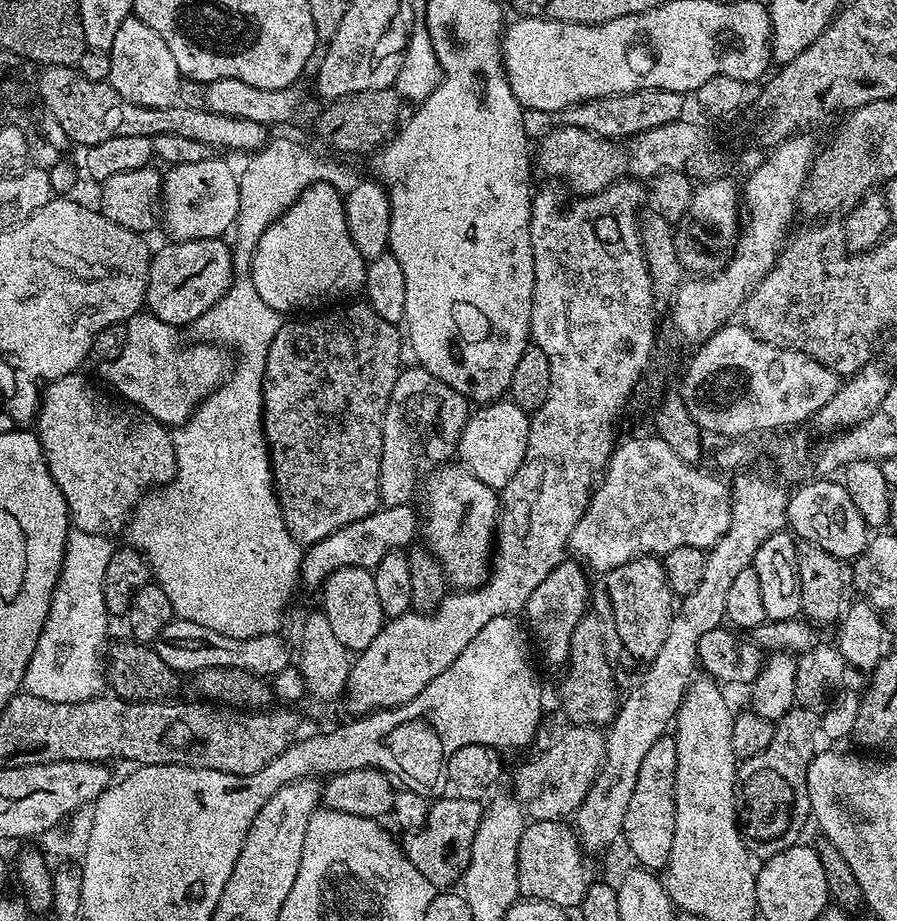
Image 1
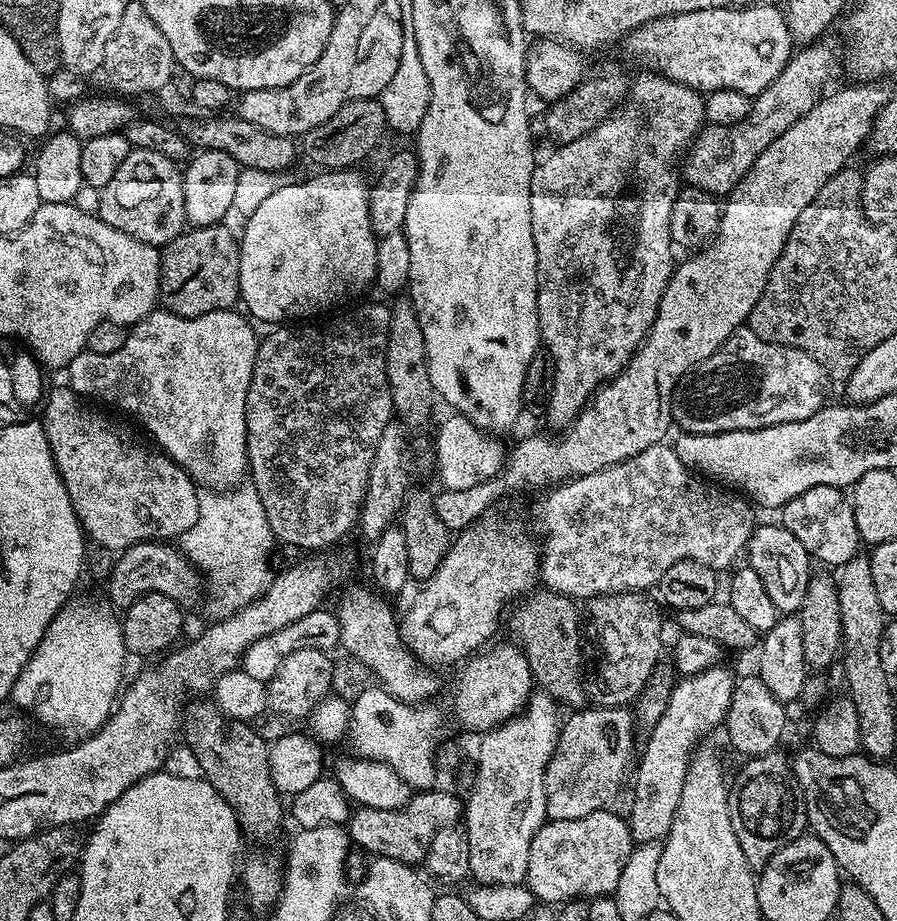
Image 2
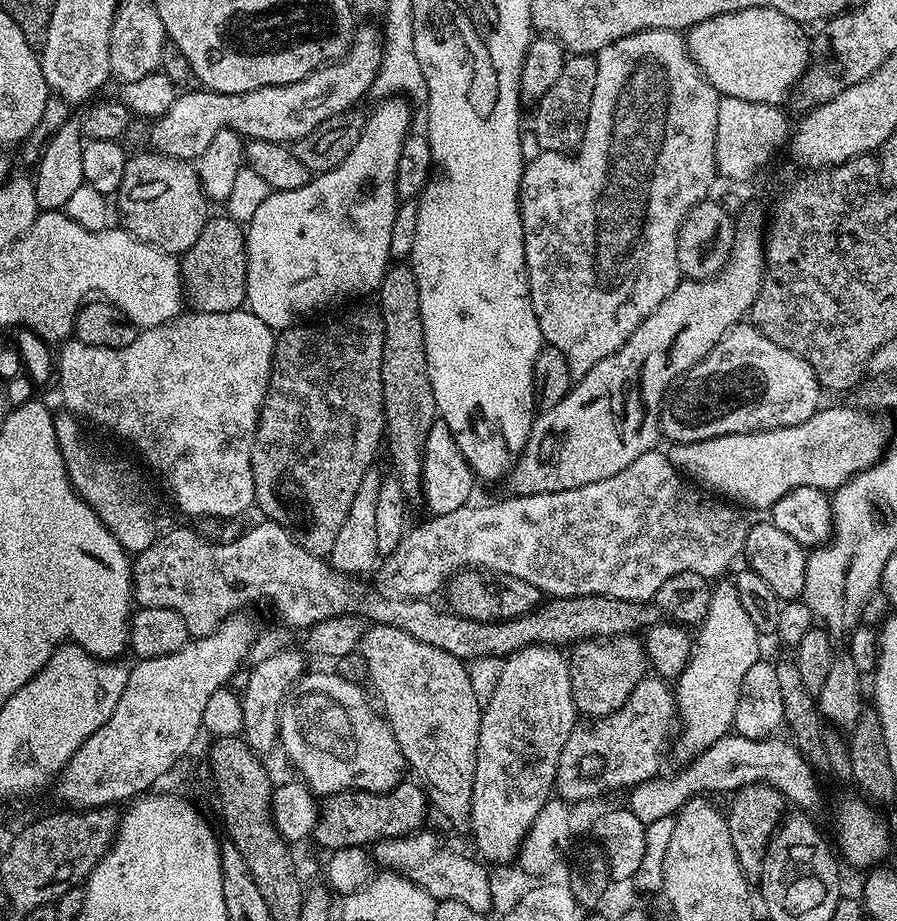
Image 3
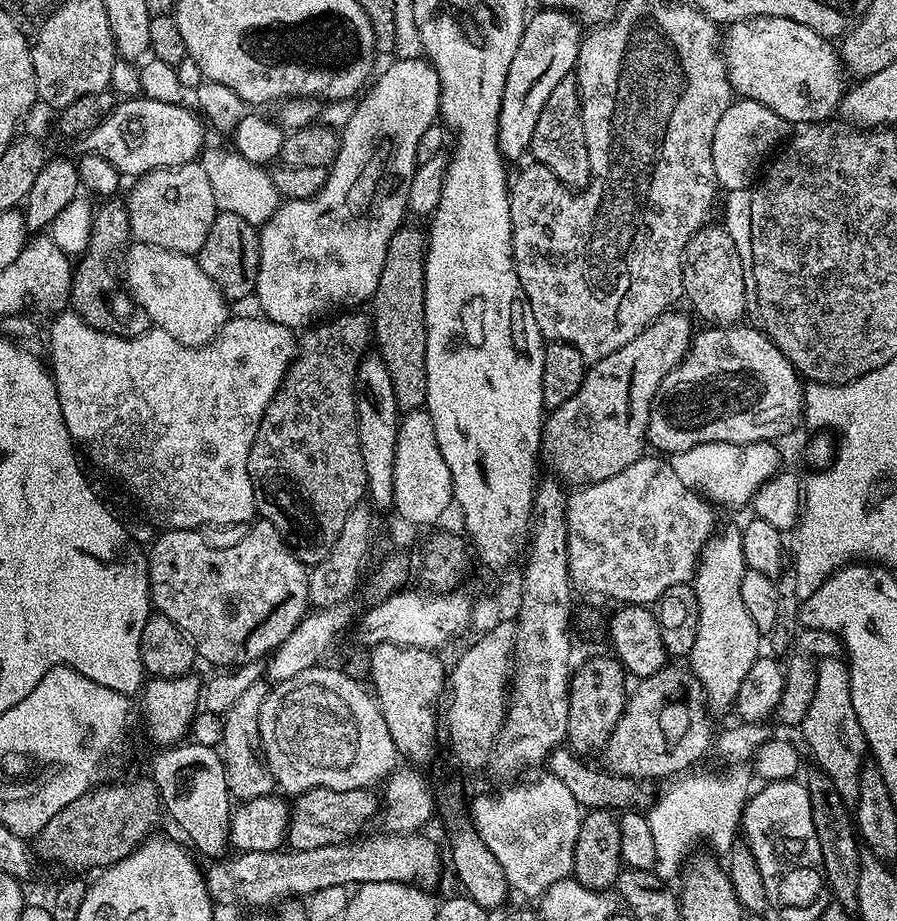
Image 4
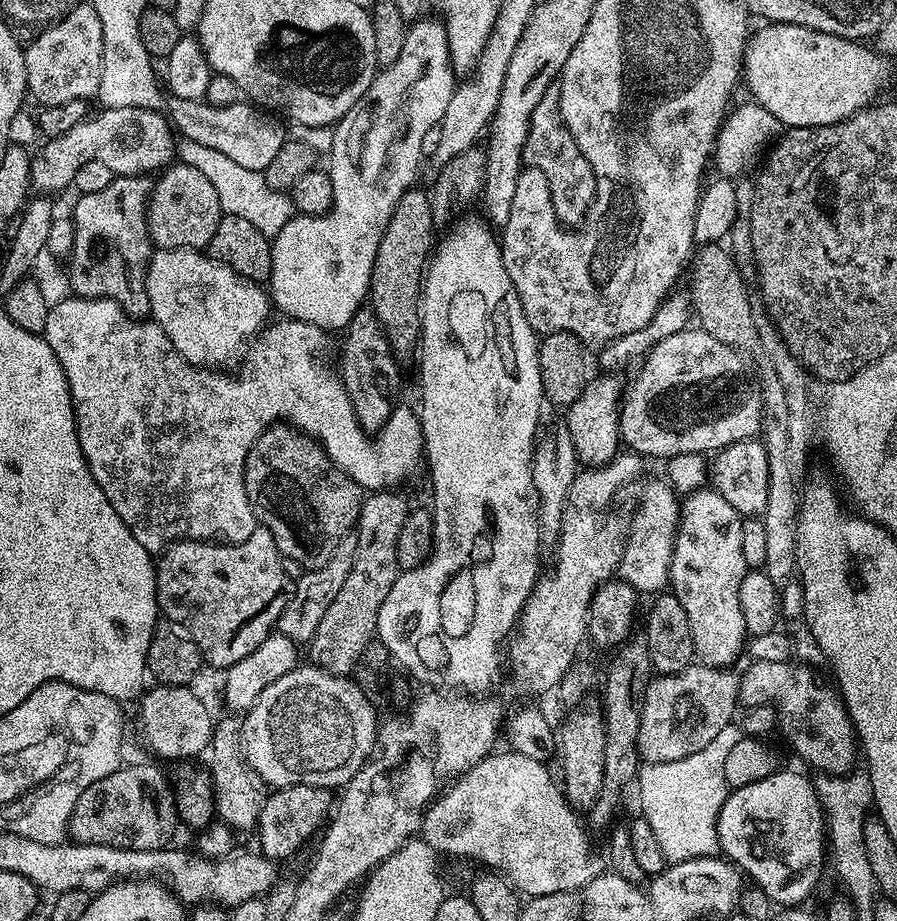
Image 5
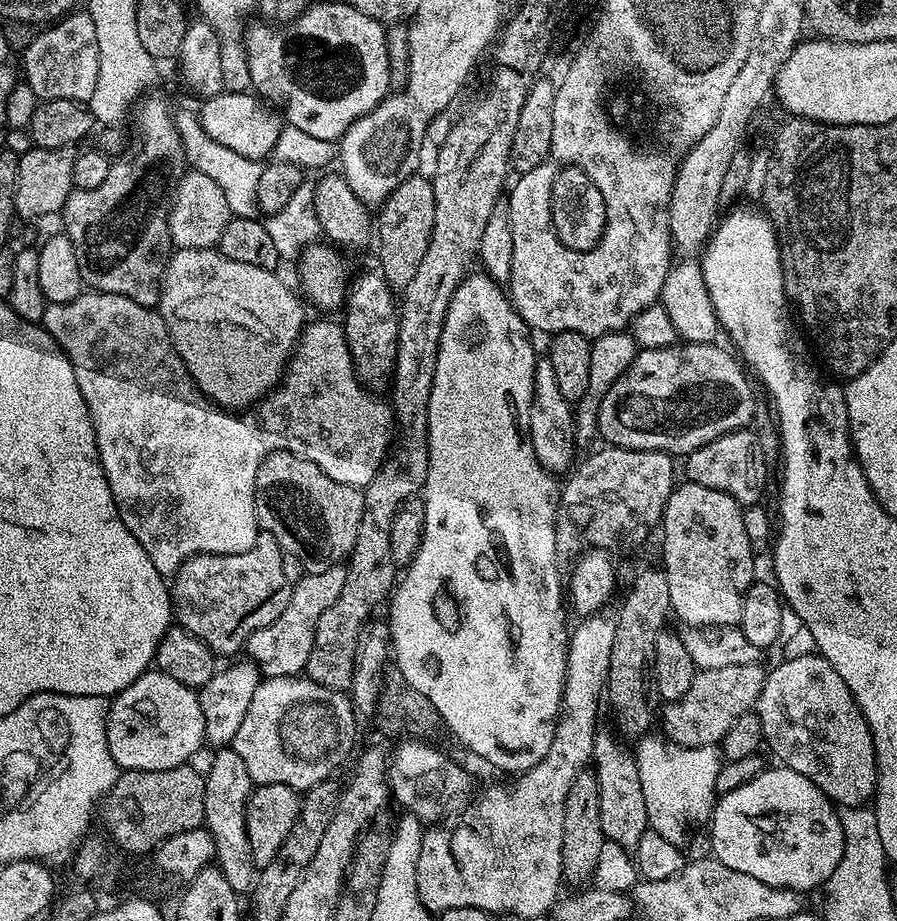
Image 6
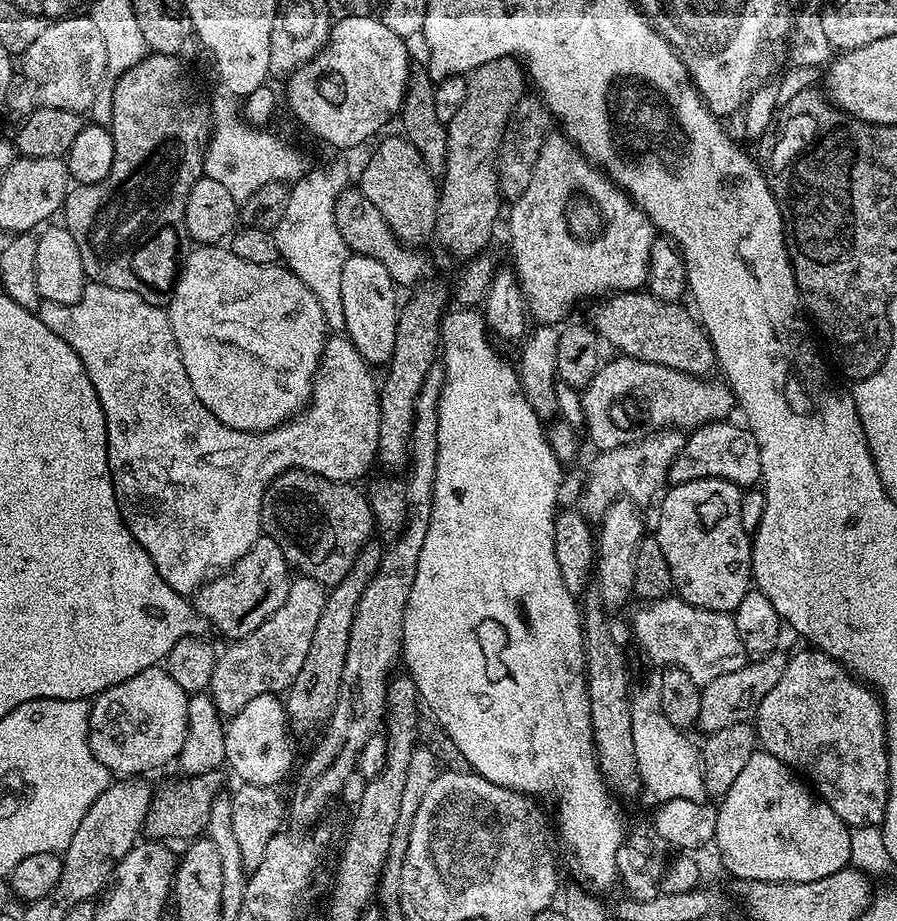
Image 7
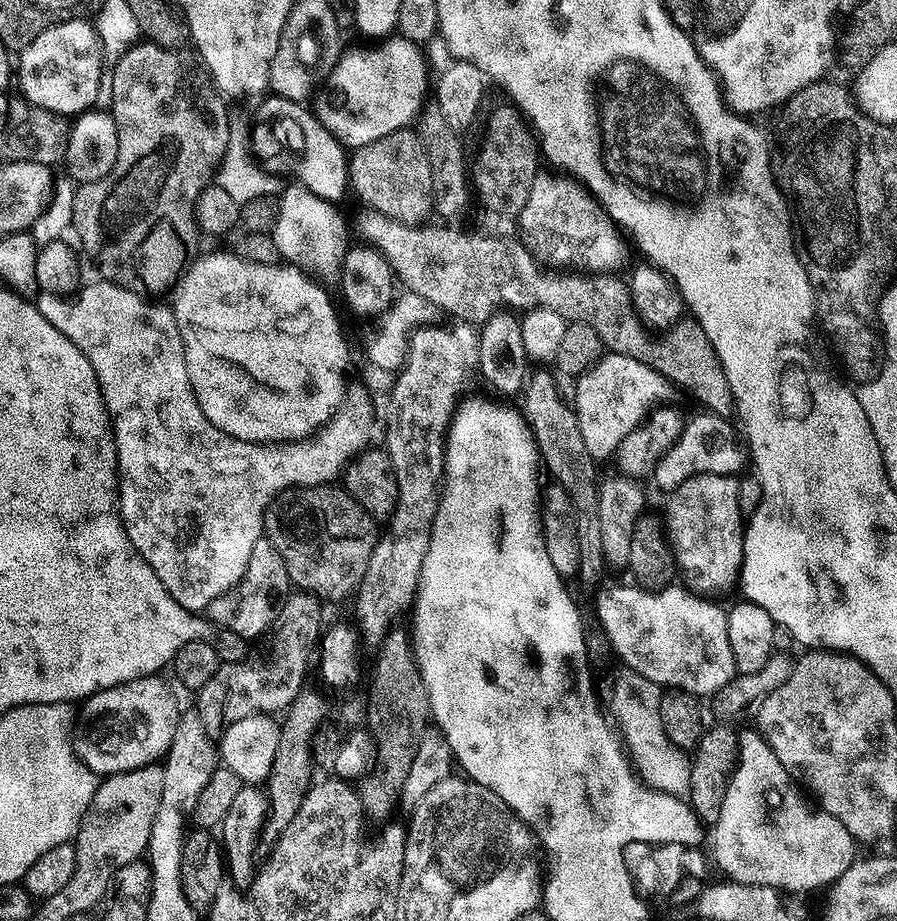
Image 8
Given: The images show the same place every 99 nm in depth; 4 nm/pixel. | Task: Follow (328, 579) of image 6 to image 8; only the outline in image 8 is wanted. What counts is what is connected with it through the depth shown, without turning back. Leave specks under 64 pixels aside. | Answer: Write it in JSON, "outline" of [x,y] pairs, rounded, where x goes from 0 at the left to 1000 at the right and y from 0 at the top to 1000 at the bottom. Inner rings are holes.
{"outline":[[[333,641],[317,648],[308,674],[298,687],[299,713],[291,721],[278,719],[250,719],[245,726],[221,748],[223,756],[216,764],[217,772],[223,774],[232,794],[237,797],[249,796],[265,780],[282,777],[285,773],[308,775],[308,772],[320,770],[330,761],[339,743],[339,729],[343,725],[343,716],[349,716],[350,705],[359,689],[357,682],[357,660],[359,653],[353,647]]]}

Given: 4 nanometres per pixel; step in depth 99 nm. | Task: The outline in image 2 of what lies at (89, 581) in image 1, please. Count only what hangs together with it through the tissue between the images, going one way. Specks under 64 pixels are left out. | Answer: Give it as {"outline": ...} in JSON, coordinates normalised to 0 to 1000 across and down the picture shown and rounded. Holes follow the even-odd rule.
{"outline":[[[87,651],[67,660],[51,680],[47,697],[20,732],[20,740],[16,740],[11,760],[22,771],[40,769],[47,785],[76,799],[93,801],[108,795],[127,772],[139,742],[140,705],[137,689],[116,691],[115,667],[105,657]]]}

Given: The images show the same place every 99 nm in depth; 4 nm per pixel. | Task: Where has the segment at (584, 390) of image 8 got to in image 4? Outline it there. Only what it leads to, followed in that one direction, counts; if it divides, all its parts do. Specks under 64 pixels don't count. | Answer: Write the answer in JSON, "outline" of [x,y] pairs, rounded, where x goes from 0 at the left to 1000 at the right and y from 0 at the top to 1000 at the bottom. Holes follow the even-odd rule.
{"outline":[[[789,354],[786,360],[777,359],[771,369],[771,377],[767,379],[763,392],[751,402],[747,402],[747,406],[742,406],[742,410],[738,410],[738,419],[734,419],[731,431],[727,438],[725,445],[725,458],[722,459],[721,481],[727,482],[732,492],[748,493],[750,491],[759,491],[760,489],[769,489],[769,484],[783,484],[792,480],[814,480],[815,482],[849,482],[853,480],[868,479],[868,473],[874,473],[877,469],[883,469],[887,464],[893,464],[894,453],[896,450],[896,430],[894,409],[883,394],[872,384],[872,380],[867,380],[867,376],[856,365],[856,362],[843,356],[827,356],[828,354]]]}

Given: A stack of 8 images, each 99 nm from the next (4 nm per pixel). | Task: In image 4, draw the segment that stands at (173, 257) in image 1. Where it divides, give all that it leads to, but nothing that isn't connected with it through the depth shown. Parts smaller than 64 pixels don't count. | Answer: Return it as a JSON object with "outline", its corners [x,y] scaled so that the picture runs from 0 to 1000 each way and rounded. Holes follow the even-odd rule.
{"outline":[[[242,229],[239,245],[234,245],[230,263],[225,263],[221,281],[225,293],[230,293],[230,302],[243,311],[251,326],[262,328],[272,326],[275,321],[278,325],[285,315],[290,283],[290,254],[287,244],[274,241],[274,237],[265,237],[265,232]]]}

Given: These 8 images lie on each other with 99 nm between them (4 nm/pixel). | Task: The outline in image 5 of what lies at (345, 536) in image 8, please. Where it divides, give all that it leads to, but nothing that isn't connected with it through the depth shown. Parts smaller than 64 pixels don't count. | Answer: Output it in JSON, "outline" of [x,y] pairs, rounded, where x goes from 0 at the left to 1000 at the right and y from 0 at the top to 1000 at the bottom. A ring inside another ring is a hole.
{"outline":[[[320,458],[304,460],[303,464],[297,466],[288,476],[288,480],[283,480],[283,484],[274,497],[274,506],[272,507],[272,536],[276,540],[276,548],[281,552],[281,557],[284,558],[287,566],[289,566],[293,573],[301,575],[301,580],[310,593],[313,604],[320,606],[324,611],[327,608],[328,611],[336,612],[336,618],[339,619],[358,617],[363,610],[368,610],[368,602],[372,602],[372,597],[380,584],[389,581],[396,574],[397,564],[401,560],[401,549],[404,546],[402,530],[362,493],[359,483],[353,478],[349,478],[347,473],[336,469],[334,466],[327,465]]]}

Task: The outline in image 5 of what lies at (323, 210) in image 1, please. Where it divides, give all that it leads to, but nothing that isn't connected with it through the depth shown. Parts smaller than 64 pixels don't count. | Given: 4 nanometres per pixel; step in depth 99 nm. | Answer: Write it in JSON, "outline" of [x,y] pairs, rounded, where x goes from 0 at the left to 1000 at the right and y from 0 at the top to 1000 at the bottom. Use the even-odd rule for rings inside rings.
{"outline":[[[468,20],[463,24],[456,25],[453,46],[448,46],[448,59],[444,59],[444,67],[439,67],[439,72],[434,74],[424,74],[420,77],[419,84],[415,86],[415,92],[408,98],[406,105],[379,129],[378,135],[373,136],[371,161],[368,166],[368,173],[370,173],[370,179],[368,179],[370,189],[370,227],[367,228],[363,235],[327,233],[326,239],[319,241],[319,245],[314,245],[314,250],[310,250],[308,256],[302,257],[303,292],[297,308],[301,314],[301,326],[305,331],[307,338],[309,334],[312,341],[315,341],[320,346],[346,350],[350,354],[361,357],[362,362],[366,363],[375,359],[378,362],[380,358],[387,357],[389,350],[395,345],[395,341],[402,338],[411,325],[415,312],[417,280],[421,280],[421,263],[426,263],[426,254],[430,254],[430,245],[435,241],[435,232],[439,232],[439,226],[444,224],[444,217],[448,215],[448,211],[453,211],[456,204],[465,199],[464,186],[467,185],[468,174],[470,175],[473,169],[470,153],[474,152],[479,137],[489,135],[493,124],[497,124],[497,115],[502,115],[502,106],[508,101],[511,92],[511,83],[504,72],[499,42],[497,41],[497,33],[494,25],[486,20],[480,20],[482,22],[473,21]]]}

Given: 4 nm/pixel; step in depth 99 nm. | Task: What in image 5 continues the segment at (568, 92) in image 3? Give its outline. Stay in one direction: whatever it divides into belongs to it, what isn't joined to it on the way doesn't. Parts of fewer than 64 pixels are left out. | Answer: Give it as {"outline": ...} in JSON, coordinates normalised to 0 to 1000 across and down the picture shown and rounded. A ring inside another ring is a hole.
{"outline":[[[623,90],[612,93],[609,102],[604,102],[604,111],[600,111],[600,115],[595,115],[595,124],[591,128],[591,141],[586,145],[584,176],[590,182],[604,185],[604,189],[613,202],[618,228],[624,242],[630,245],[650,244],[656,237],[656,229],[660,226],[661,219],[664,218],[664,194],[658,176],[653,176],[653,167],[649,163],[644,163],[644,154],[635,145],[635,141],[627,128]]]}

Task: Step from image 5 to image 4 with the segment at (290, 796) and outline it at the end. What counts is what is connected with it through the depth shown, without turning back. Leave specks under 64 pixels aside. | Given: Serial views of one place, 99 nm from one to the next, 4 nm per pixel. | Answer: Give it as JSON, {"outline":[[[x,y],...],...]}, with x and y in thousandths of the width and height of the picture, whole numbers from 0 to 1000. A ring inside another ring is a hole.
{"outline":[[[351,856],[350,858],[341,858],[340,860],[333,861],[333,863],[329,865],[330,873],[328,869],[328,872],[324,874],[323,877],[323,885],[321,888],[321,904],[319,911],[320,920],[332,925],[336,925],[337,923],[355,923],[355,919],[372,919],[373,916],[387,916],[389,915],[390,910],[400,909],[402,904],[407,902],[407,900],[405,901],[405,899],[408,898],[409,895],[418,888],[418,886],[420,889],[421,883],[425,881],[425,865],[420,863],[420,861],[418,864],[417,861],[418,859],[416,859],[415,856],[396,856],[395,858],[368,858],[367,856]]]}

